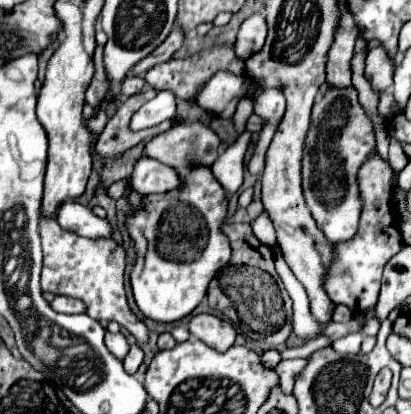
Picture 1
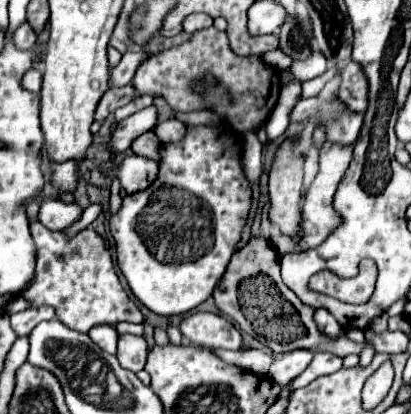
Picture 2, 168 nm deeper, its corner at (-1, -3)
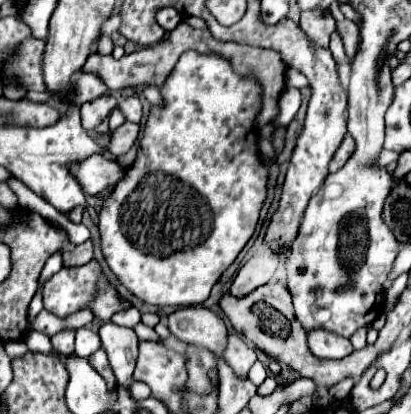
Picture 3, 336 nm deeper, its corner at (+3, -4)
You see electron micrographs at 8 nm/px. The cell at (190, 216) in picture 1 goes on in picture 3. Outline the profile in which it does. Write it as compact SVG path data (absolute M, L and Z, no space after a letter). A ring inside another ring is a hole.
M186 51L186 53L182 53L180 61L176 63L176 67L170 73L170 77L166 79L166 83L160 87L160 93L164 97L166 107L164 109L150 109L150 117L146 121L144 139L140 141L140 151L138 151L136 161L132 163L128 175L116 185L112 195L102 205L102 211L100 211L102 253L104 253L106 263L110 265L112 273L118 277L118 281L130 293L134 293L138 299L142 299L144 303L156 305L156 307L166 307L166 305L190 307L190 305L200 305L208 299L214 283L232 265L232 261L238 257L242 247L252 237L256 223L258 223L258 217L260 217L260 209L262 209L262 203L266 197L266 177L268 177L266 167L258 159L258 139L256 139L256 127L254 127L254 117L260 111L260 101L258 101L260 99L260 87L252 77L236 75L230 69L230 65L218 55L206 57L206 55L198 55L194 51Z

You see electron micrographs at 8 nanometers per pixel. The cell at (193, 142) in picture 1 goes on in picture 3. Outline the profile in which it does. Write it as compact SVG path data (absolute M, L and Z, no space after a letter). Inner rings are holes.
M126 121L126 123L124 123L122 127L118 127L118 129L114 131L114 135L110 137L110 145L108 145L110 153L112 153L114 157L120 157L120 155L128 153L128 151L134 147L134 143L136 143L138 133L140 133L140 125Z

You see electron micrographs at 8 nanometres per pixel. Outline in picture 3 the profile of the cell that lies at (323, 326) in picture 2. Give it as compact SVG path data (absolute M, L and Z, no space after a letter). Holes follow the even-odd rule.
M310 329L308 347L316 357L322 359L342 359L352 353L352 345L346 337L338 337L338 333L326 333L326 329Z

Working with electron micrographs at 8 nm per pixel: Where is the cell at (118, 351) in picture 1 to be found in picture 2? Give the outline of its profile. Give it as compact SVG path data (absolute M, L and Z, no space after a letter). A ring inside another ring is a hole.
M94 326L88 332L88 336L102 350L106 350L110 354L116 354L116 344L118 344L118 332L116 332L116 328L112 328L112 326Z

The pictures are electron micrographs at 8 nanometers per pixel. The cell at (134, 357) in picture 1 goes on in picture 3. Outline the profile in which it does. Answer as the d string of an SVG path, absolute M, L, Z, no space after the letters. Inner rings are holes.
M112 321L104 323L98 331L102 339L102 349L108 353L108 361L116 375L116 381L126 385L134 373L134 363L138 355L138 337L128 327L118 327Z

